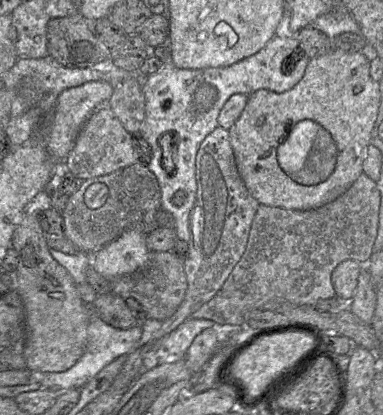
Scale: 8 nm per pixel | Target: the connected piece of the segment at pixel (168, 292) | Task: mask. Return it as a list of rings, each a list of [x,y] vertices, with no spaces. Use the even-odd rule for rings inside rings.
[[[149,252],[144,266],[132,274],[111,279],[111,292],[124,300],[132,297],[144,309],[147,318],[165,320],[171,317],[182,303],[187,290],[183,259],[174,252]]]

